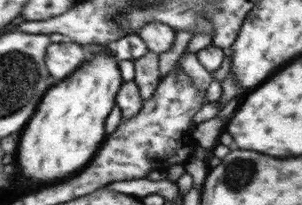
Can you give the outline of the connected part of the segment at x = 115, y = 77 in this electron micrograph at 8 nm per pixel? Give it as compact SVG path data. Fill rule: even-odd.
M107 51L98 52L94 60L84 64L78 72L70 78L57 83L46 93L42 104L38 107L37 114L33 116L30 125L24 132L21 145L16 156L20 156L22 174L38 184L58 184L62 180L70 180L76 174L80 174L84 168L88 168L96 154L102 150L102 146L108 138L108 118L118 106L118 91L121 90L122 78L118 70L118 58Z

